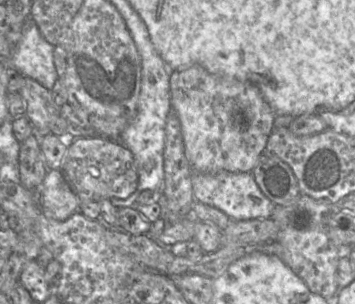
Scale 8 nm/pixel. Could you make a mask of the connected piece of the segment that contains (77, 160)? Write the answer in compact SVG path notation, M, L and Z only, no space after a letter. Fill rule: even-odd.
M103 136L78 137L68 142L61 171L80 202L127 198L137 188L138 172L132 152L118 140Z

